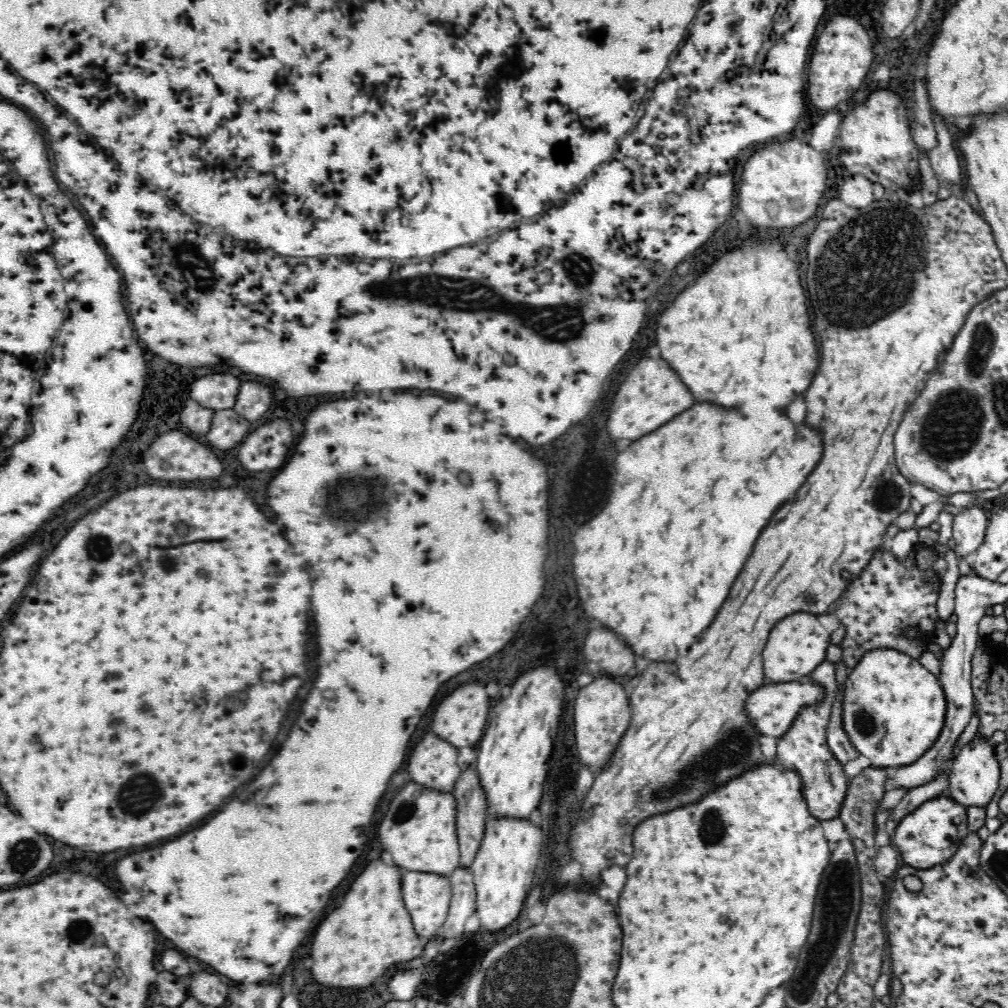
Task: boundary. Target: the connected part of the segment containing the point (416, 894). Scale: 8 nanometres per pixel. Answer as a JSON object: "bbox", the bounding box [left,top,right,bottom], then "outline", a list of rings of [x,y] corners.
{"bbox":[402,872,452,941],"outline":[[[402,872],[402,896],[415,932],[427,941],[446,922],[452,887],[448,876],[433,872]]]}

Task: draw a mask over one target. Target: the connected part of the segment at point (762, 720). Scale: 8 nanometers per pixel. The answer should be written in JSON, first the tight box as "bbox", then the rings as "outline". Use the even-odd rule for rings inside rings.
{"bbox":[746,681,823,737],"outline":[[[791,681],[786,683],[766,682],[766,686],[754,690],[750,694],[750,702],[746,702],[746,716],[750,720],[752,729],[758,733],[780,737],[792,726],[792,722],[798,717],[800,708],[806,704],[814,704],[823,698],[823,689],[810,682]]]}

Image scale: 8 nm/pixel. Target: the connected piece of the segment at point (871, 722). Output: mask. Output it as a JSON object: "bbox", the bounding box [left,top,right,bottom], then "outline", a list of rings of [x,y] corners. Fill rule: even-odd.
{"bbox":[842,649,947,770],"outline":[[[895,649],[870,650],[864,654],[848,676],[842,698],[843,730],[860,755],[870,759],[871,766],[893,770],[916,762],[936,742],[945,726],[947,703],[940,681],[912,659]]]}

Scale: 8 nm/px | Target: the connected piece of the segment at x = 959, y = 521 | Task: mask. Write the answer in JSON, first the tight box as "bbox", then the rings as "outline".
{"bbox":[952,505,989,557],"outline":[[[981,505],[955,512],[952,538],[956,542],[954,552],[957,557],[966,556],[982,546],[989,521],[987,513]]]}

